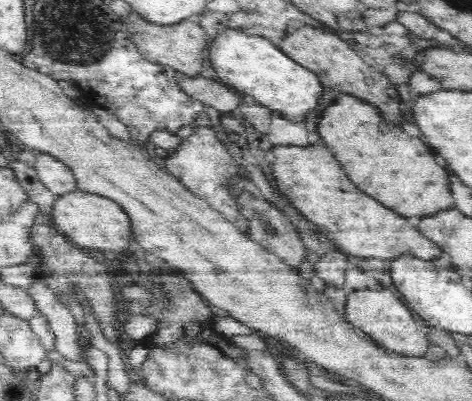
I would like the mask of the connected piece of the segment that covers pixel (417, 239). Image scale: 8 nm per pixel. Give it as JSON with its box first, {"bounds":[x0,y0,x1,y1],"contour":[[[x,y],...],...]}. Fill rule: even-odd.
{"bounds":[270,143,442,261],"contour":[[[320,143],[276,145],[271,150],[276,157],[270,167],[277,193],[286,195],[301,219],[323,229],[325,239],[342,254],[390,261],[402,254],[432,261],[442,256],[441,247],[418,231],[415,224],[409,225],[406,217],[392,213],[352,185],[328,147]]]}

